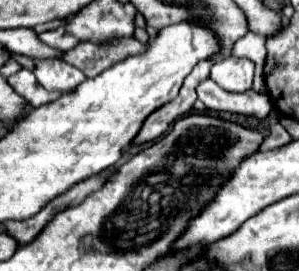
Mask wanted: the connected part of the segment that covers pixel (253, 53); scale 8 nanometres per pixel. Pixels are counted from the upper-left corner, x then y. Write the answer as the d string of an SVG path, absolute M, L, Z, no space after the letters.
M248 32L246 36L242 36L236 44L234 44L234 56L246 56L255 64L255 75L252 90L260 93L264 86L264 56L266 56L266 48L264 48L266 38L258 32Z

